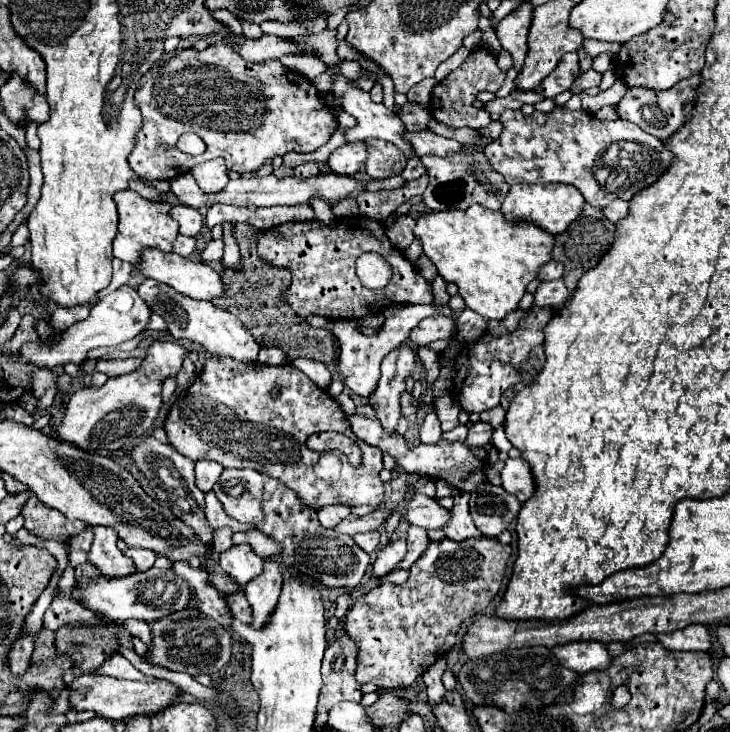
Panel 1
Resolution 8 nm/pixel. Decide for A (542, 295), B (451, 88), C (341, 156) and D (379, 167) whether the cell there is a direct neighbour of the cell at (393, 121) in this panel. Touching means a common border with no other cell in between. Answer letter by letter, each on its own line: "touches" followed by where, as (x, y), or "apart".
A: apart
B: apart
C: touches (356, 140)
D: touches (389, 142)

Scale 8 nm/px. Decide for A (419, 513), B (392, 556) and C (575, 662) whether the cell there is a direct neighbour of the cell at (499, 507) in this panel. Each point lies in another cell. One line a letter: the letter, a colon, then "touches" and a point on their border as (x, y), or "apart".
A: apart
B: apart
C: apart

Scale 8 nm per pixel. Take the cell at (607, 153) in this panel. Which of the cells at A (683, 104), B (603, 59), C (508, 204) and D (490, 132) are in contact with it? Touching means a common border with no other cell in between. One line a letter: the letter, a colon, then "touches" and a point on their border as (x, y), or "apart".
A: touches (642, 129)
B: apart
C: touches (554, 182)
D: touches (501, 131)

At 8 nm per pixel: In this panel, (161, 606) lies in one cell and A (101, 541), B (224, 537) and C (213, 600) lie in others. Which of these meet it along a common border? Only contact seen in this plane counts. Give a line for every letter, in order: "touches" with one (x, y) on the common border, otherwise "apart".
A: touches (108, 574)
B: apart
C: touches (185, 582)

